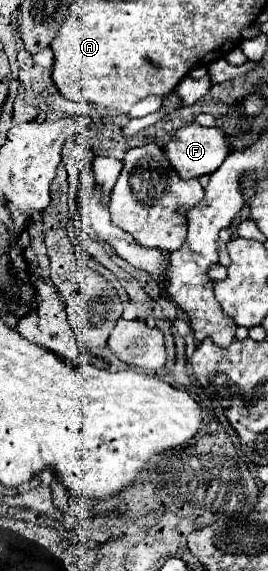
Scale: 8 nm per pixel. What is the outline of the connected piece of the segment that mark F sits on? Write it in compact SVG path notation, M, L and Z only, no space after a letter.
M192 122L174 132L172 140L164 146L164 152L182 180L200 178L204 174L212 174L224 162L224 158L228 156L228 138L222 134L220 128L204 128Z

